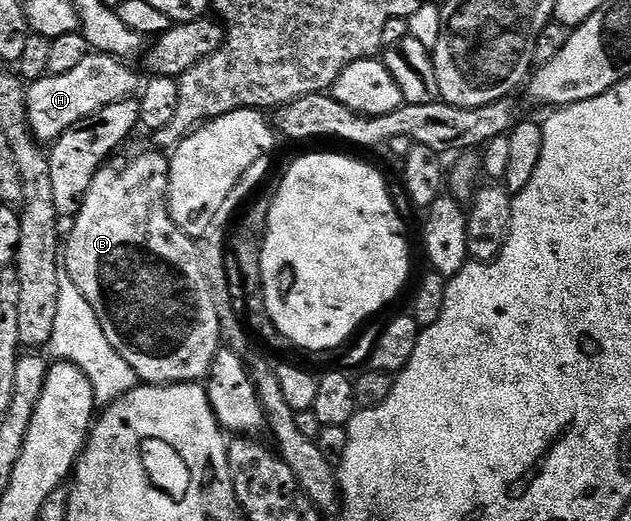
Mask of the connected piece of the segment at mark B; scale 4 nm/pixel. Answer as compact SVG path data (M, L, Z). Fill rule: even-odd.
M161 151L138 152L135 156L126 156L123 160L114 158L109 161L92 178L92 186L88 186L88 194L82 200L82 209L73 217L70 228L70 237L64 240L64 271L71 275L72 282L76 284L80 293L88 300L88 304L95 311L104 335L117 354L124 358L135 371L137 379L144 384L196 384L205 381L210 375L210 367L218 349L223 347L221 340L220 321L216 318L209 300L208 286L205 284L203 271L200 270L200 254L198 245L188 234L184 234L172 222L170 207L166 201L168 182L170 181L170 161Z

